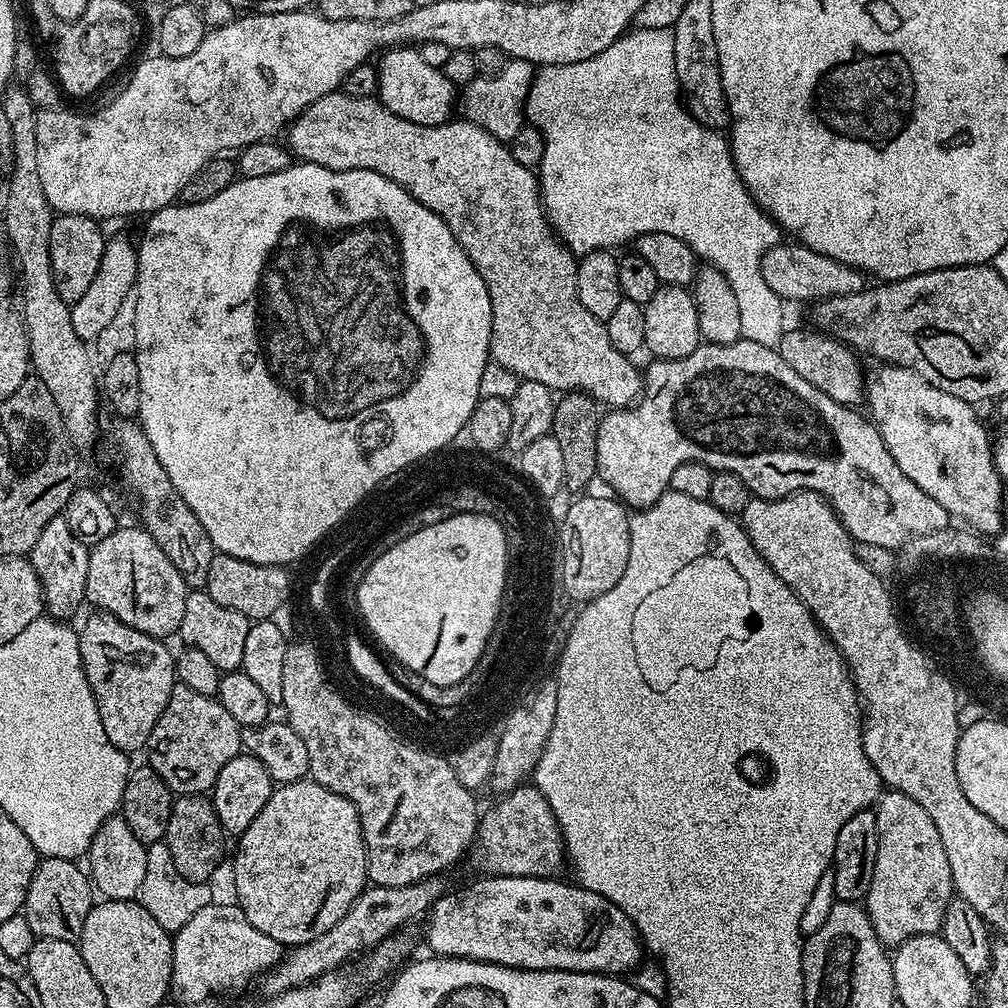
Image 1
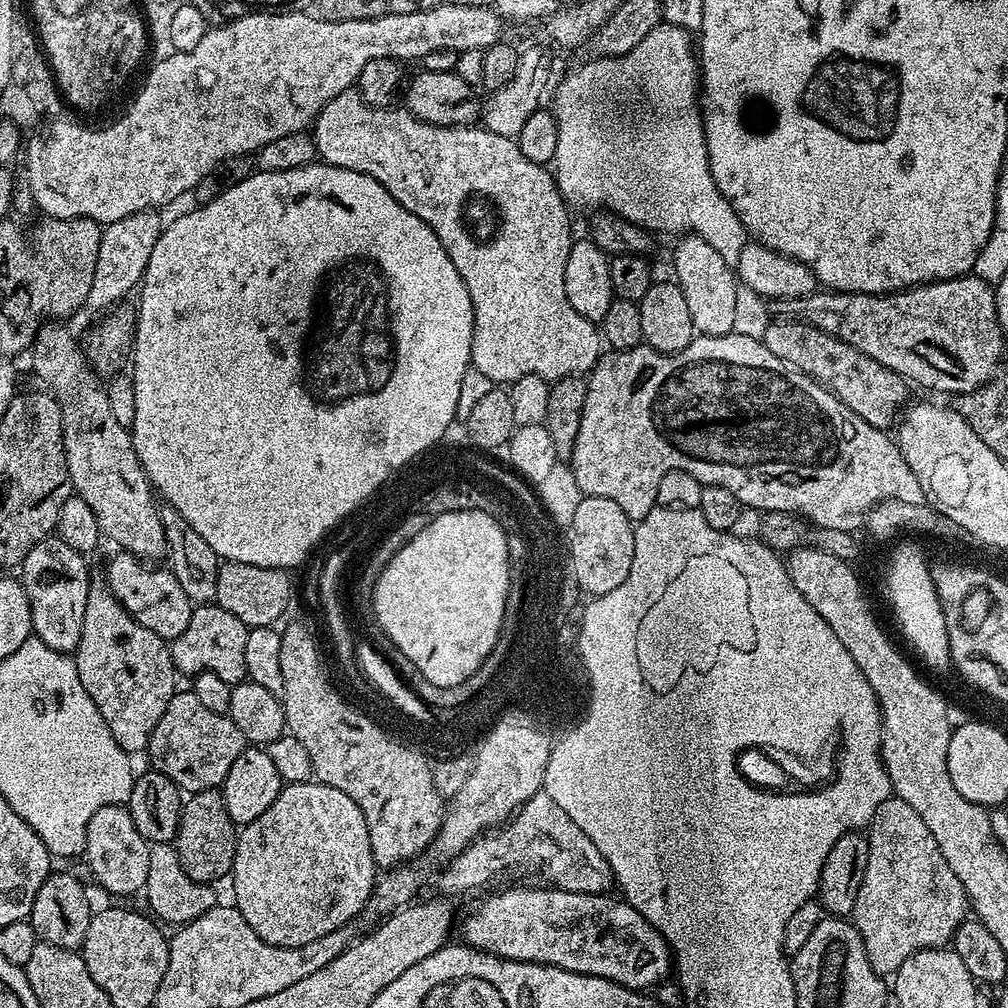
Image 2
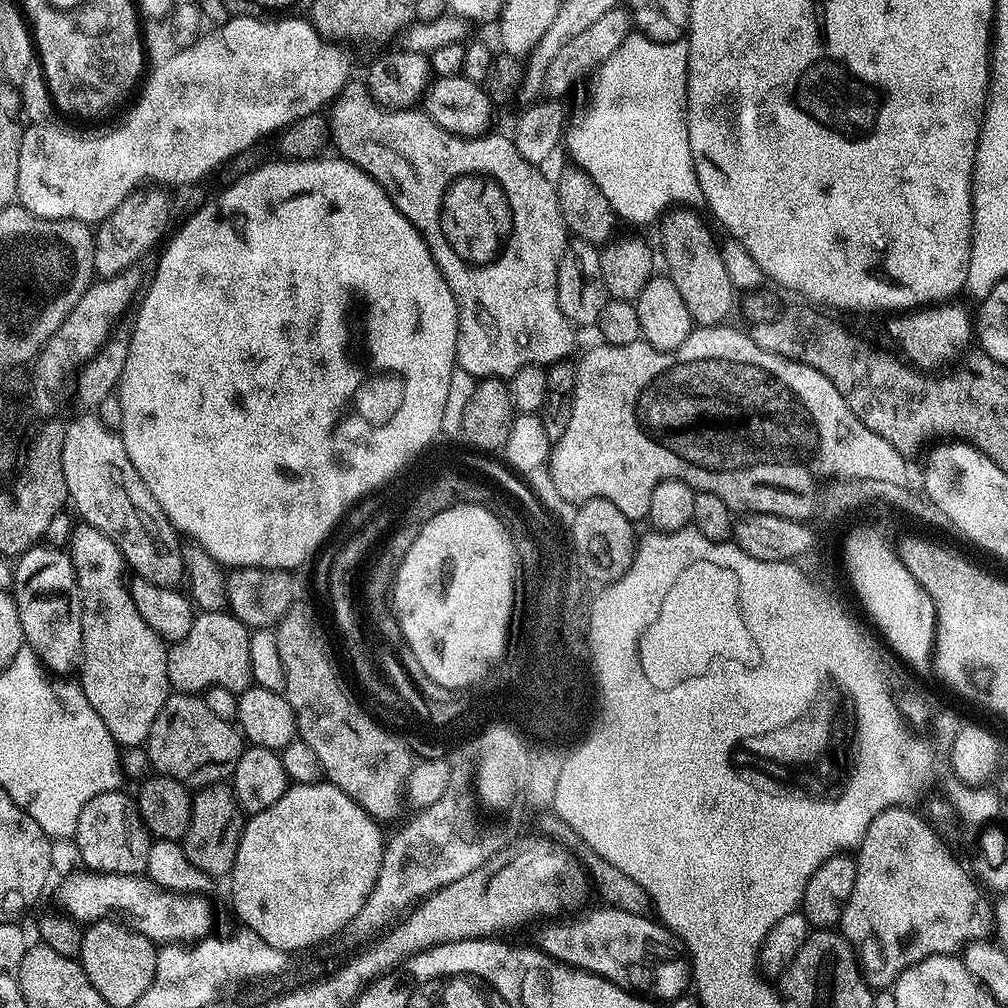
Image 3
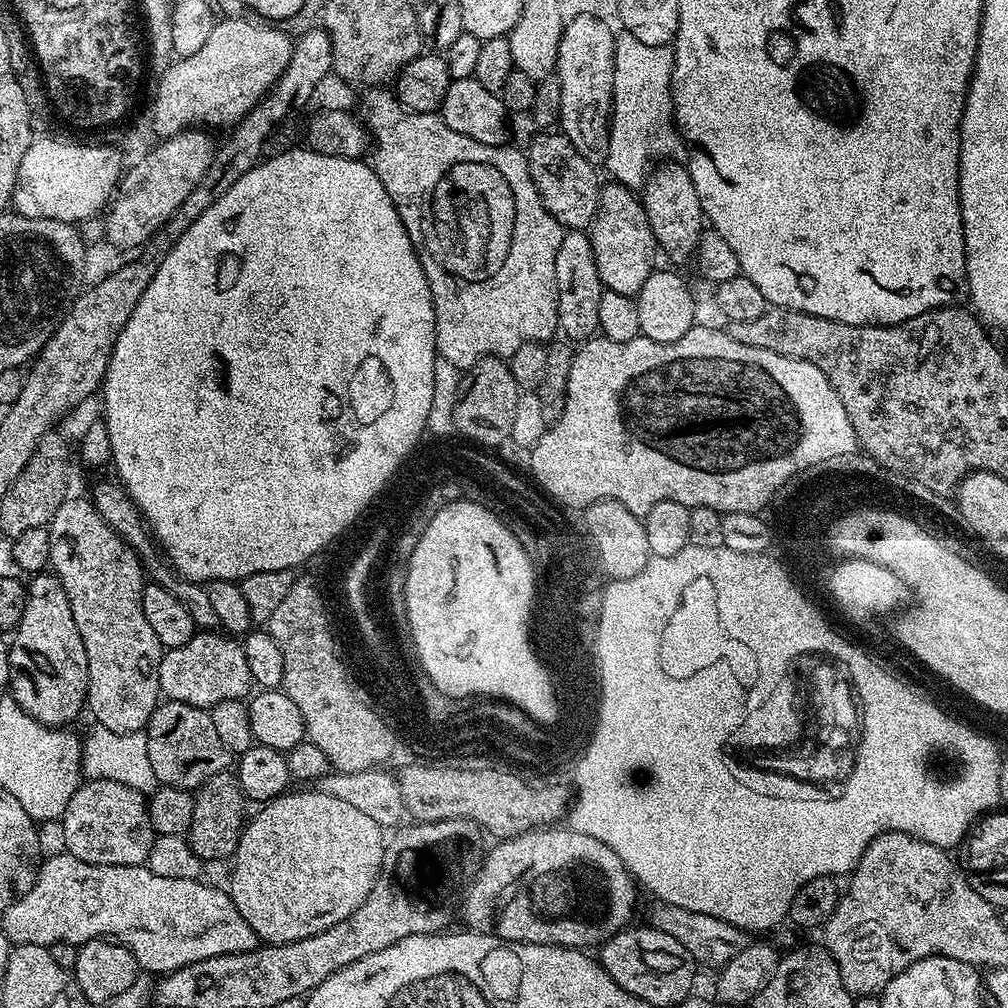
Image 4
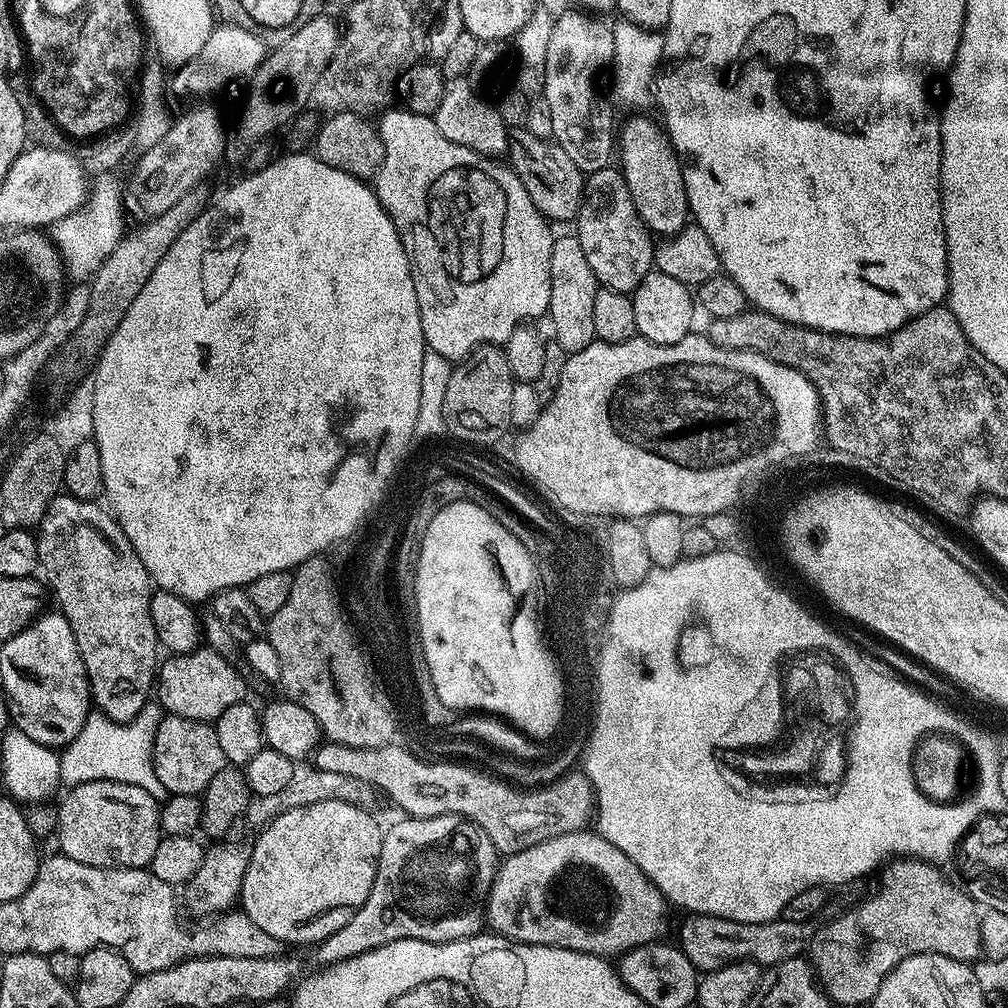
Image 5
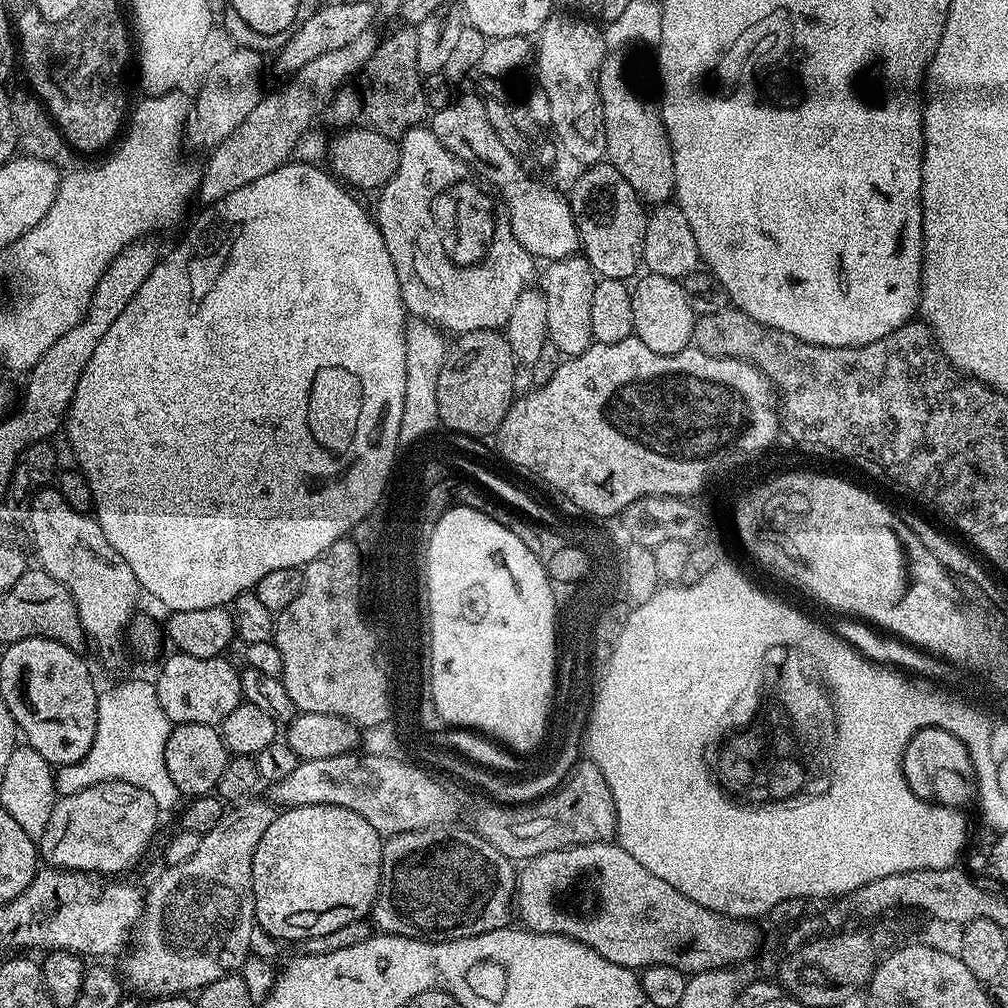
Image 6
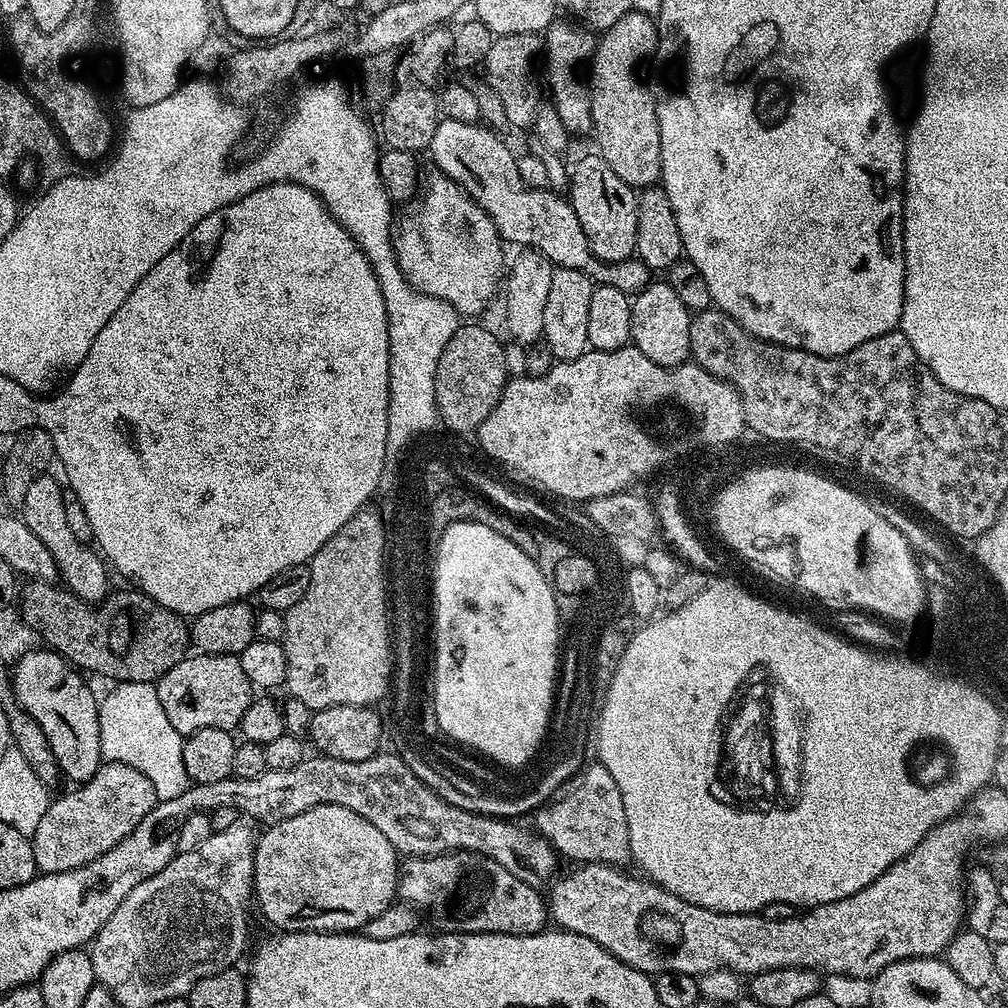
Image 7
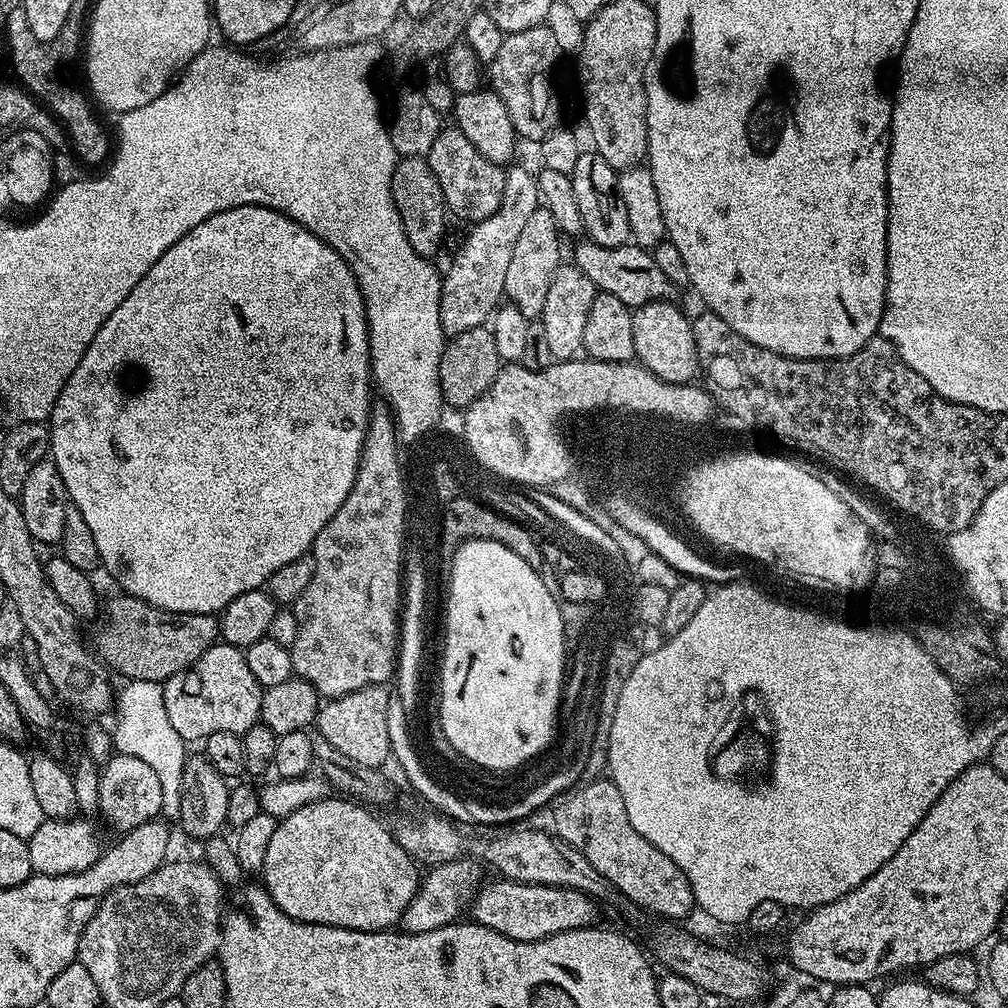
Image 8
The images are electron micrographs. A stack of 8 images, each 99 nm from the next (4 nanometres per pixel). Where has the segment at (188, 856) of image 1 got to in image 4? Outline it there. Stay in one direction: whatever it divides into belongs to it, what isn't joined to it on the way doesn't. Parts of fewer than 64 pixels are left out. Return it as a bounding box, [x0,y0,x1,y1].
[186,771,246,862]

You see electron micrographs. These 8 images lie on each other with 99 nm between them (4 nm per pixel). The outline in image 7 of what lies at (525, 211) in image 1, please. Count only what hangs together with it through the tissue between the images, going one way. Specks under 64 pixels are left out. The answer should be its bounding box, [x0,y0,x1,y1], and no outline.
[394,170,506,317]

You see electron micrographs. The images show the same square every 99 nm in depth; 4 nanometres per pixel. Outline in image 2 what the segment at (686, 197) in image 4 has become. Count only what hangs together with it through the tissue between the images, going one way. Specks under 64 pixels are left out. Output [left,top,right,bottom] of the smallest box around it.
[672,234,738,336]

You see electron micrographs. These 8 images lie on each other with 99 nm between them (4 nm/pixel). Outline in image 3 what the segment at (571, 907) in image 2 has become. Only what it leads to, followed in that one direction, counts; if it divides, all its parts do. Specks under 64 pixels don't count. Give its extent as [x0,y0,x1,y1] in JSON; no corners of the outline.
[539,906,693,1002]

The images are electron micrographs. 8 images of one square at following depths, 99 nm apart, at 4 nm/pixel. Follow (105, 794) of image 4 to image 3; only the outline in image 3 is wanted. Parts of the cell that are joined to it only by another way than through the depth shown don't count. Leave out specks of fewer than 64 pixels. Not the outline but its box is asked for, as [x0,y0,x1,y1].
[74,790,152,876]

